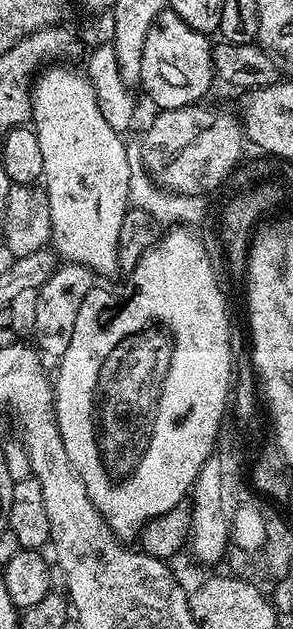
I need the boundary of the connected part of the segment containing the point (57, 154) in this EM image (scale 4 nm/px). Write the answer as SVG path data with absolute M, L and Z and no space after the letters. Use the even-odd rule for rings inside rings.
M46 67L37 74L30 99L32 128L36 139L40 141L40 152L44 155L42 181L48 195L48 207L52 211L52 249L63 262L86 265L98 275L117 274L118 236L120 223L128 208L129 195L127 142L115 129L108 127L108 119L100 115L90 80L79 70L77 73L74 69L58 68L62 67Z

